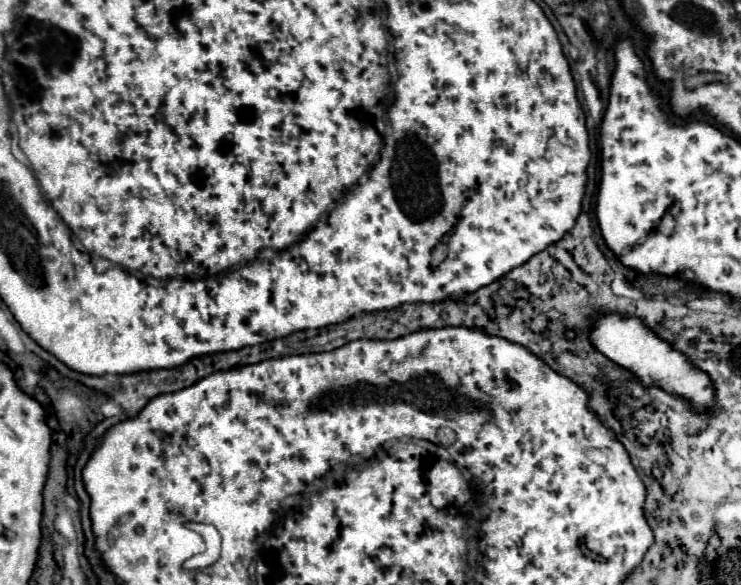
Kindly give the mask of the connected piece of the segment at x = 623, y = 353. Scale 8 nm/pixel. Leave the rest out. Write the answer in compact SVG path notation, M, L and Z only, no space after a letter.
M618 314L596 316L590 340L612 362L634 372L644 386L662 386L664 390L676 396L684 396L692 402L694 410L710 408L714 404L712 380L704 372L696 370L684 354L672 350L670 344L666 344L654 332L650 332L638 318L622 318Z

